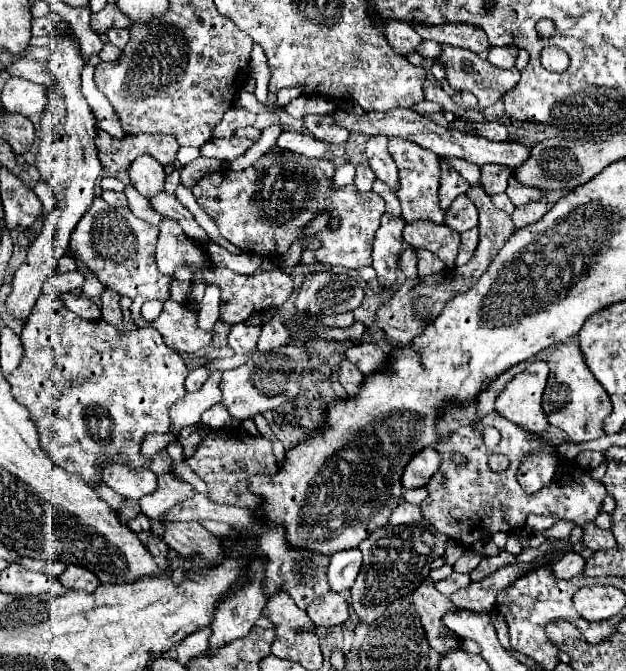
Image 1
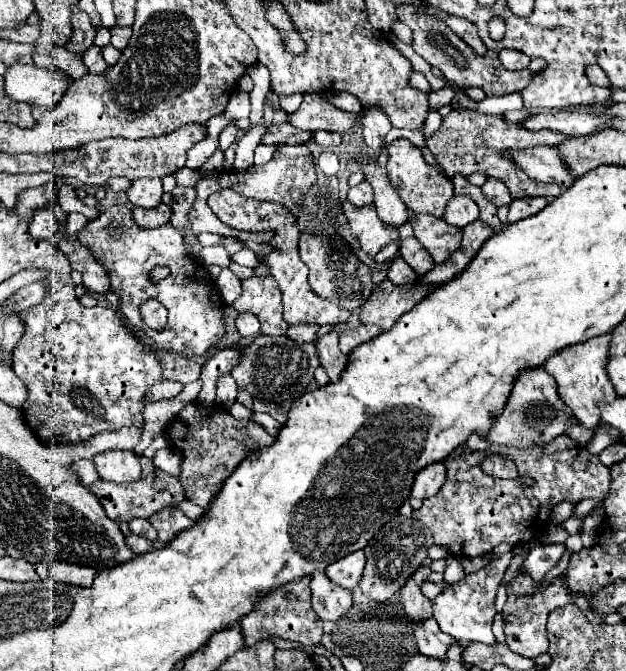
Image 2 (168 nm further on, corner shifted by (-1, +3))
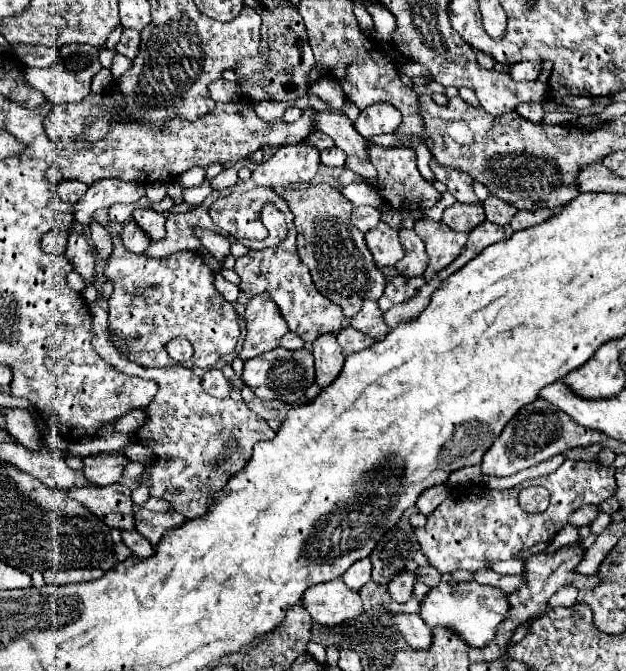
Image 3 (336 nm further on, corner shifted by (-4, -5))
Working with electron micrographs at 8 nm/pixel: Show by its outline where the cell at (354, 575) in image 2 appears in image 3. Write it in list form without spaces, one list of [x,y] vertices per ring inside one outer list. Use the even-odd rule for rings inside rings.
[[[362,558],[362,560],[358,560],[358,564],[350,566],[350,572],[346,572],[346,576],[342,576],[342,580],[348,588],[360,590],[370,580],[370,570],[372,570],[370,558]]]

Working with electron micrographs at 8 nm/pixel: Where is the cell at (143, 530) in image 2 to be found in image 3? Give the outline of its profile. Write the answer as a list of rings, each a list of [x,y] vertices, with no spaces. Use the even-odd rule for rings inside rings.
[[[122,532],[122,542],[134,552],[134,556],[140,556],[140,558],[148,558],[148,556],[154,556],[154,546],[138,532]]]

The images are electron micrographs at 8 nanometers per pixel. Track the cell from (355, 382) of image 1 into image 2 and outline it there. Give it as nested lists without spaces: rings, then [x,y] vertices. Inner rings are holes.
[[[331,328],[331,332],[327,332],[325,336],[321,336],[321,338],[315,342],[319,362],[321,362],[321,366],[325,368],[327,376],[329,376],[333,382],[339,380],[341,372],[345,370],[345,362],[347,362],[347,356],[339,350],[337,338],[339,338],[337,328]]]

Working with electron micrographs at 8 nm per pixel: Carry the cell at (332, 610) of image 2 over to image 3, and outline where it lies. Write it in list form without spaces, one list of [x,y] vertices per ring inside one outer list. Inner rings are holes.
[[[342,578],[330,580],[326,584],[314,584],[314,588],[308,588],[304,592],[302,604],[310,612],[314,622],[326,628],[338,626],[362,612],[358,592],[350,590],[342,582]]]

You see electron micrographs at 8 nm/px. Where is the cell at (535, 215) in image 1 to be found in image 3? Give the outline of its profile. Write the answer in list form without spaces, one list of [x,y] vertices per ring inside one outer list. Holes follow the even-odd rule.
[[[538,208],[538,210],[520,210],[520,212],[512,218],[510,226],[518,232],[518,230],[524,230],[524,228],[542,224],[542,222],[548,220],[552,214],[554,214],[554,212],[548,210],[548,208],[542,208],[542,210],[540,210],[540,208]]]

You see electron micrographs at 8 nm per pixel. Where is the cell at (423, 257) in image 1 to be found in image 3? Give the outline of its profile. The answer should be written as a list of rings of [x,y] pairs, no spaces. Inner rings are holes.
[[[400,230],[400,242],[404,246],[404,258],[396,264],[398,274],[402,276],[424,276],[426,270],[426,252],[424,244],[414,230]]]

